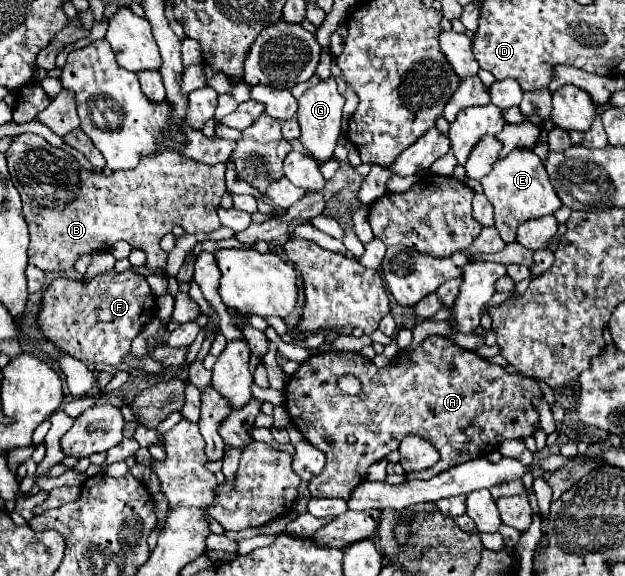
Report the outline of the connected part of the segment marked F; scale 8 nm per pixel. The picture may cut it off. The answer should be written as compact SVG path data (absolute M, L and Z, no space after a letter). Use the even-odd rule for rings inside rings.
M107 271L93 281L55 279L43 295L39 313L39 329L59 349L71 357L79 357L85 365L107 363L121 365L131 349L131 341L157 315L157 303L143 275L135 271Z

